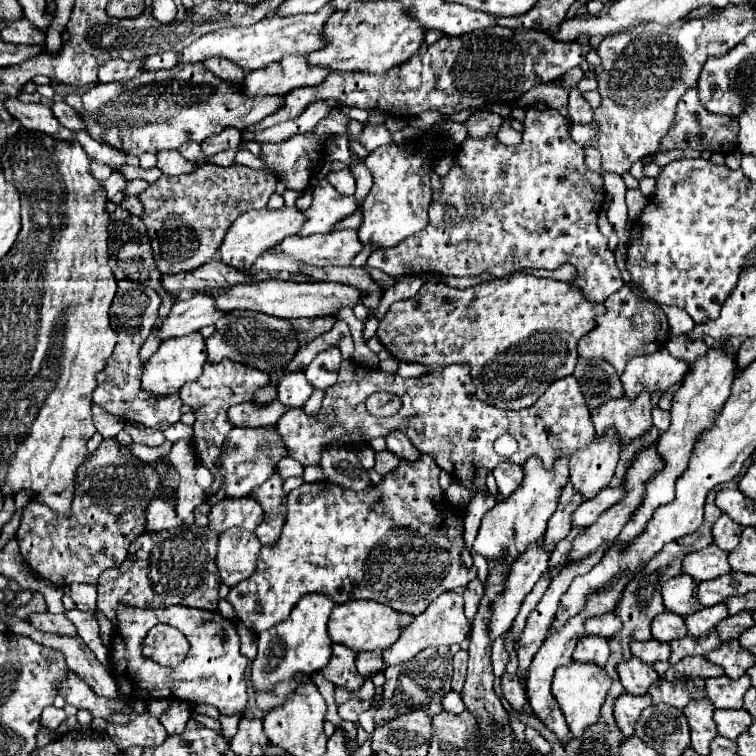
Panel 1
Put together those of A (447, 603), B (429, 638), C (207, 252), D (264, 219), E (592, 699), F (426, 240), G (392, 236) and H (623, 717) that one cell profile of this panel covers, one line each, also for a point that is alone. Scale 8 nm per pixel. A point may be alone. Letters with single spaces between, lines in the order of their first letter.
A B
C
D
E
F
G
H

